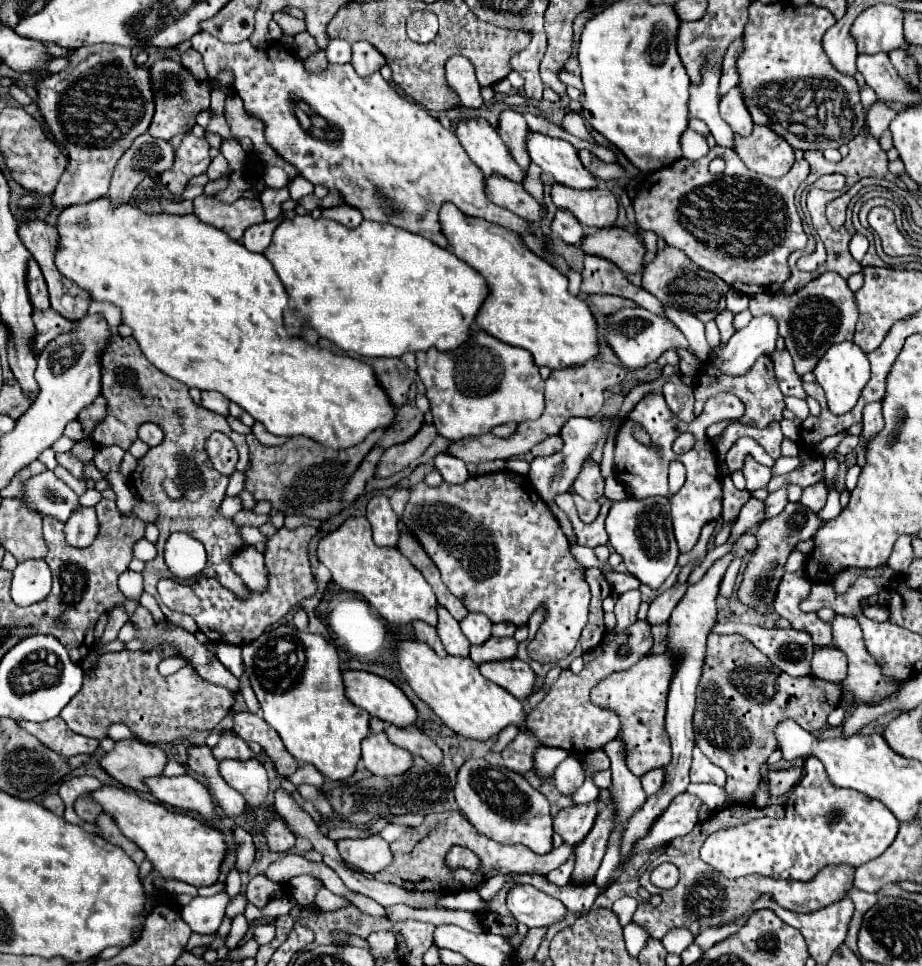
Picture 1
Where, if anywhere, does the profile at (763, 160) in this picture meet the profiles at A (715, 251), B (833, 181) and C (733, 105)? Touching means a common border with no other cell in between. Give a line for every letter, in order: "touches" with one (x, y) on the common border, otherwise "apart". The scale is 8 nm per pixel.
A: touches (761, 173)
B: apart
C: touches (746, 136)

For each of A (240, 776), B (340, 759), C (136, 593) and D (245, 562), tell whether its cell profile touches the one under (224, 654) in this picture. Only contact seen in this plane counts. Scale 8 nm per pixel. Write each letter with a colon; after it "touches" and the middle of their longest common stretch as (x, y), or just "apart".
A: apart
B: touches (242, 663)
C: apart
D: apart

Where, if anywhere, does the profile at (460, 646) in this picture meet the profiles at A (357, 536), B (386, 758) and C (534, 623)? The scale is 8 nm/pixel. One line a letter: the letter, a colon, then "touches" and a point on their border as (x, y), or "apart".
A: touches (436, 615)
B: apart
C: apart

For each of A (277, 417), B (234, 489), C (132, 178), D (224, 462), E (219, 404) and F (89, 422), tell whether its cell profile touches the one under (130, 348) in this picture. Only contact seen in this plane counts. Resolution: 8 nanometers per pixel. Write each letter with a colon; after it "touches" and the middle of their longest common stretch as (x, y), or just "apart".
A: touches (155, 366)
B: touches (226, 487)
C: apart
D: touches (209, 456)
E: touches (213, 411)
F: touches (101, 418)

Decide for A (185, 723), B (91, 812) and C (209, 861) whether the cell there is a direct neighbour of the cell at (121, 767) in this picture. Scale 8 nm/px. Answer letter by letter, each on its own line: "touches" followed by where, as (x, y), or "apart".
A: touches (151, 743)
B: apart
C: touches (128, 788)

